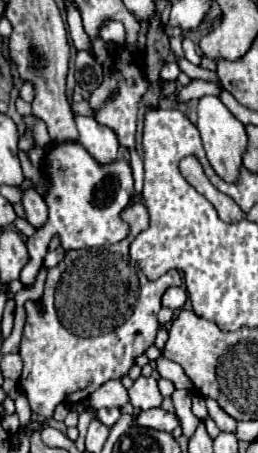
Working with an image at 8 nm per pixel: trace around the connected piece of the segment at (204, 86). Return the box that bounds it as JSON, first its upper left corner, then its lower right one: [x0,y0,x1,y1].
[178,81,220,101]

